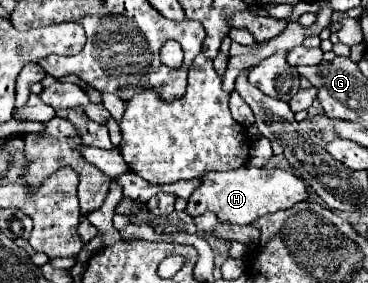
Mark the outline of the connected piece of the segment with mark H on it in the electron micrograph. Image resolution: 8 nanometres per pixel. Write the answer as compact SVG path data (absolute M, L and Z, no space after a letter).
M246 164L246 166L240 166L240 168L230 170L230 172L204 174L200 186L188 198L188 206L184 212L192 218L206 214L206 212L212 212L218 216L220 222L252 224L256 218L260 218L264 214L288 210L306 198L308 198L306 186L294 174L280 170L280 168L268 170L268 168L254 168L254 166Z

